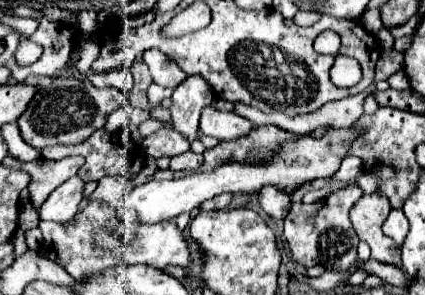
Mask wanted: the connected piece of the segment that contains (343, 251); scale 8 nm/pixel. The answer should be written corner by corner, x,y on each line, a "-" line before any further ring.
351,185
311,205
305,205
301,201
293,203
289,215
285,217
285,233
283,233
289,243
293,259
303,267
323,265
327,269
341,271
345,273
345,277
349,277
359,265
359,257
357,257
359,237
349,221
349,209
359,201
361,195
363,195
361,187

